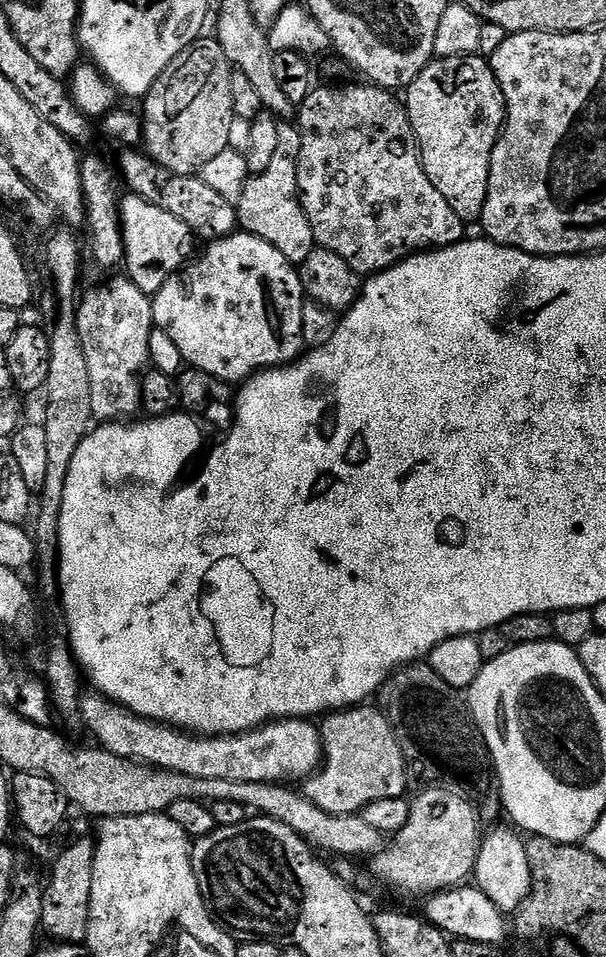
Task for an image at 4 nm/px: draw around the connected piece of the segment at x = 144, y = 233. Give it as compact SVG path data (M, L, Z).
M128 194L121 199L120 232L124 236L123 263L128 264L126 275L134 282L134 286L138 286L138 290L150 297L162 290L168 279L181 271L193 255L194 233L190 226L140 196Z

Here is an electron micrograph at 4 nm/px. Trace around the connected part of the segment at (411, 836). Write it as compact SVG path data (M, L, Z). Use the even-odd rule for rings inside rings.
M428 786L424 793L410 804L410 818L406 826L395 837L396 844L385 847L371 857L372 872L384 884L393 884L412 896L427 898L435 893L454 888L465 883L464 880L476 871L476 853L480 851L482 839L481 821L478 819L477 809L467 795L459 796L451 792L448 786Z

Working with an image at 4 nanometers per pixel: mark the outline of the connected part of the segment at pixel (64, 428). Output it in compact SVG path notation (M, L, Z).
M57 227L46 244L46 266L54 284L58 300L58 318L50 330L51 362L50 376L44 394L46 410L42 423L46 430L48 443L49 469L43 490L38 493L36 511L32 520L33 540L36 548L36 571L38 578L35 589L42 592L45 602L56 607L60 599L59 553L60 553L60 518L62 499L65 498L66 475L70 462L77 453L78 446L91 431L95 416L91 401L90 372L86 363L81 338L77 332L76 309L80 300L80 252L78 240L71 227Z

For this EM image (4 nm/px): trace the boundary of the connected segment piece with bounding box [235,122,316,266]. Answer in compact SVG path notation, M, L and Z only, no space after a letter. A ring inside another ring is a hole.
M284 122L280 124L278 130L278 151L274 154L274 159L270 161L270 166L266 166L266 170L249 175L245 182L245 188L242 190L241 200L235 204L236 216L239 220L239 227L243 231L254 234L258 238L262 238L266 242L270 242L270 246L274 246L274 250L282 250L290 263L300 265L306 262L306 258L310 258L312 249L316 244L314 238L314 230L310 230L310 222L304 213L304 207L300 204L298 190L298 158L300 157L300 129L295 123Z

